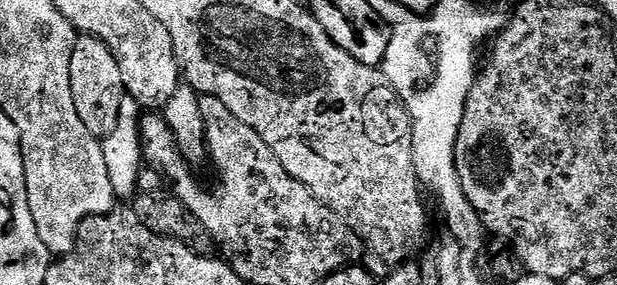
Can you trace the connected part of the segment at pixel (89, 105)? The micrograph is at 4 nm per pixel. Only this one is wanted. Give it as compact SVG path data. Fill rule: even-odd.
M79 35L72 50L72 99L76 102L80 122L88 126L93 136L106 136L112 126L116 126L123 95L120 66L116 66L116 58L110 47L97 36Z

